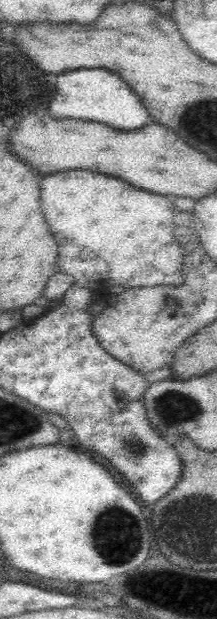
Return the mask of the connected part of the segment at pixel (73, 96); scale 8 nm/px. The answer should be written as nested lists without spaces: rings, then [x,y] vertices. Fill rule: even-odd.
[[[79,68],[57,76],[57,92],[53,102],[59,108],[51,108],[49,114],[59,119],[93,120],[122,131],[143,128],[151,116],[122,76],[105,68]]]

